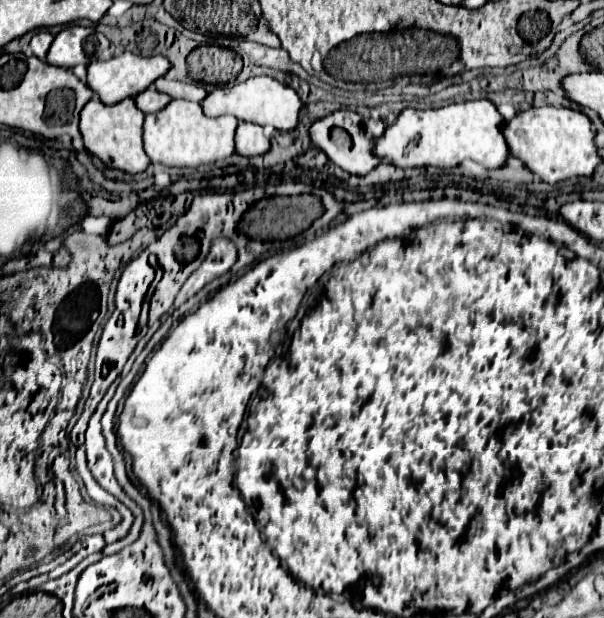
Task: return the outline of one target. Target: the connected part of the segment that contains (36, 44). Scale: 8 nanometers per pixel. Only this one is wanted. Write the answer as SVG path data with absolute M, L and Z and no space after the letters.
M40 31L40 33L36 33L36 35L32 37L32 41L30 41L32 53L34 53L38 59L42 59L42 61L44 61L46 51L48 51L48 47L50 47L52 39L54 39L54 37L52 37L48 31Z

